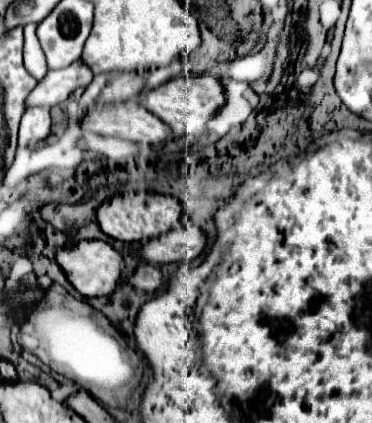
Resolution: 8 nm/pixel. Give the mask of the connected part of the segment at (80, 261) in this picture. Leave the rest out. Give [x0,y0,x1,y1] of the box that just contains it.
[57,240,125,298]

